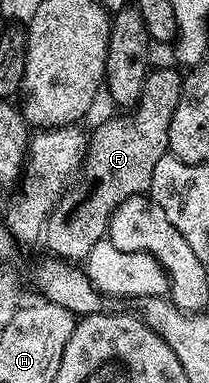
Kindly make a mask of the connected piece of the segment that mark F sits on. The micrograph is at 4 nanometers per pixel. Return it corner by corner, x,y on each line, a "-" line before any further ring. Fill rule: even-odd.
174,68
149,70
135,107
127,113
116,113
120,115
106,120
96,132
88,135
88,149
74,179
80,187
65,190
42,232
42,240
52,250
49,252
53,256
88,256
90,249
107,236
108,222
116,206
132,195
148,192
150,177
154,177
154,165
169,154
168,130
183,88
181,72

